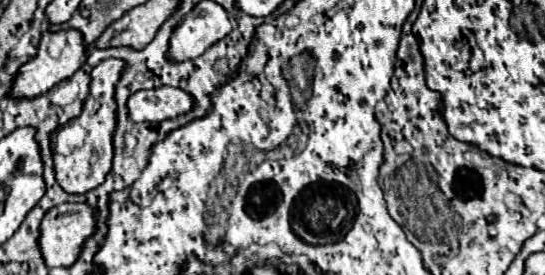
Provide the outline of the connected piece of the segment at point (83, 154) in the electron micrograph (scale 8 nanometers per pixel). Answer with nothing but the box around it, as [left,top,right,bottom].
[54,59,124,193]

